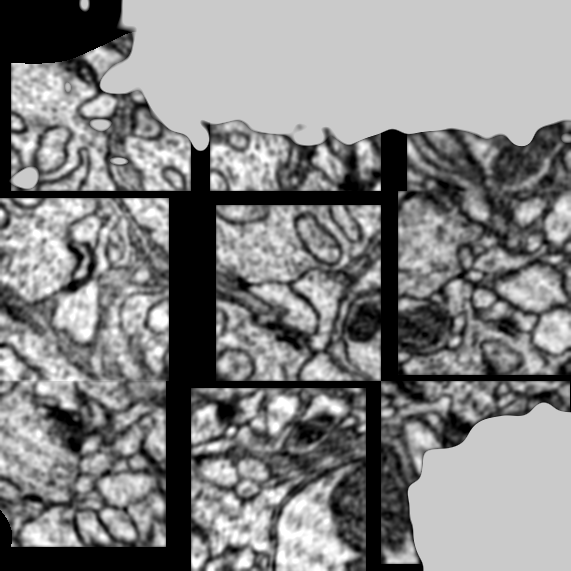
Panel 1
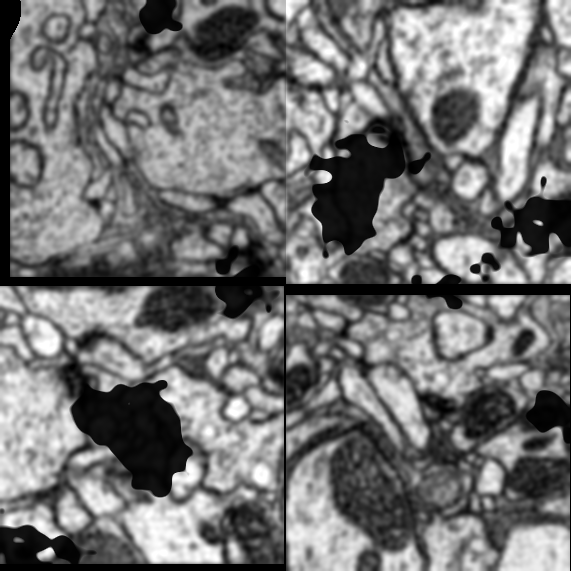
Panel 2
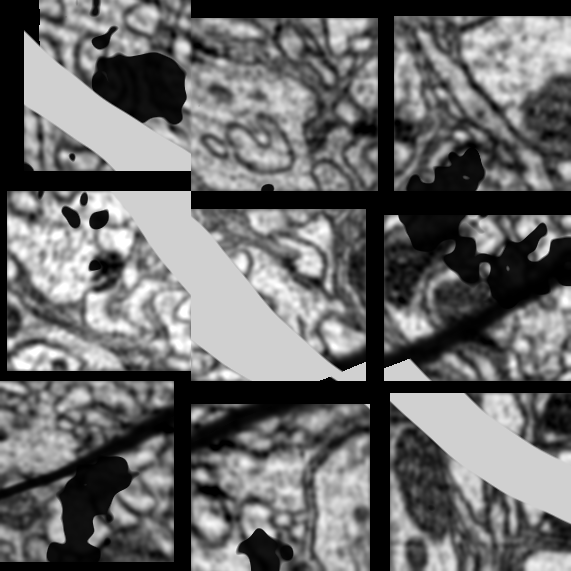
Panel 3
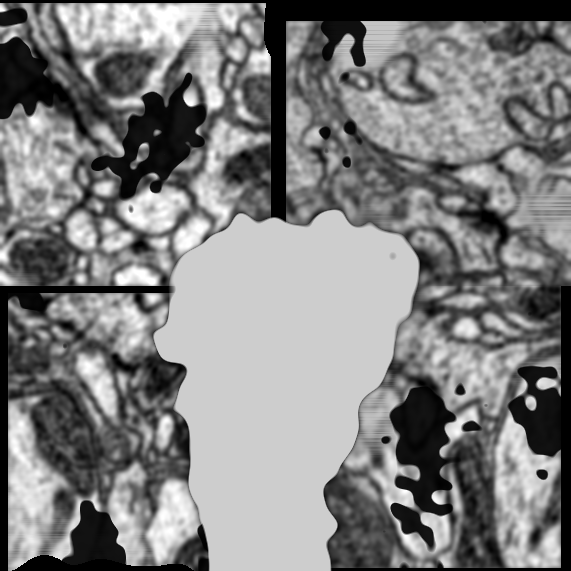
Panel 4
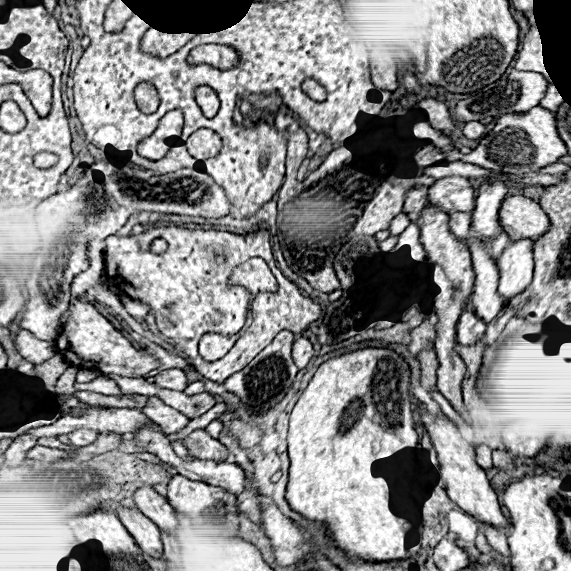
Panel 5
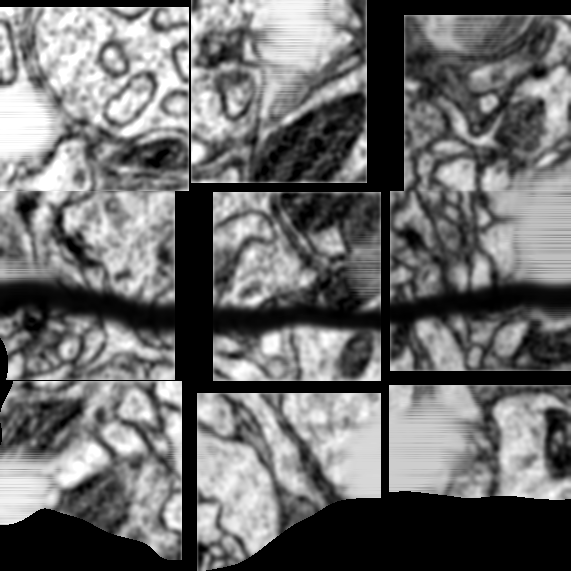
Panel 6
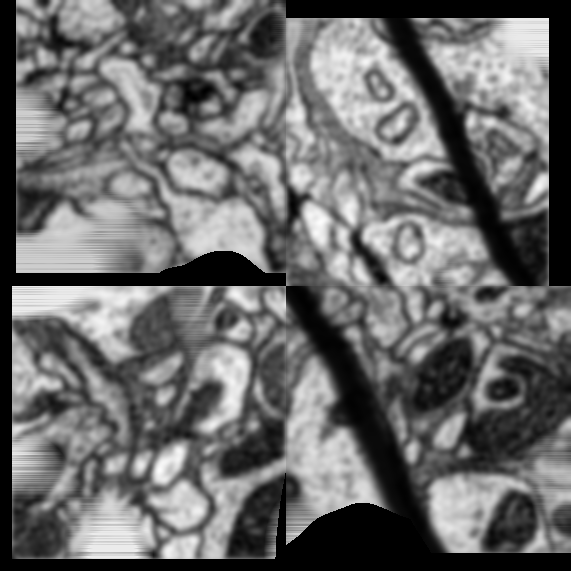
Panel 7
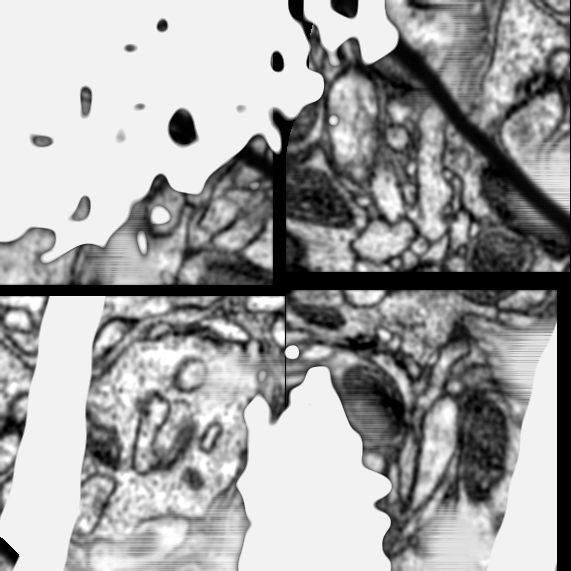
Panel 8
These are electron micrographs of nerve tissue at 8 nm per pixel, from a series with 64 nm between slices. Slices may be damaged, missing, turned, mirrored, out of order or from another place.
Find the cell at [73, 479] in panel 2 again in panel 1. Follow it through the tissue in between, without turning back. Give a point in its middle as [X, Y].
[120, 526]

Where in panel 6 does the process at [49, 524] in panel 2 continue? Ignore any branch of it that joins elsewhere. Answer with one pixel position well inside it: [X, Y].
[79, 463]

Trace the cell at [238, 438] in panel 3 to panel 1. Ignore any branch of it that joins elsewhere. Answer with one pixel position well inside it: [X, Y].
[246, 489]

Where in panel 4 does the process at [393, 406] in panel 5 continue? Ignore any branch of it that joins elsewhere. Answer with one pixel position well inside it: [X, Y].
[551, 484]

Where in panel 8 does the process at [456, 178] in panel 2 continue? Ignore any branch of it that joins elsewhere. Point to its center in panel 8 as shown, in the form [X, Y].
[399, 139]

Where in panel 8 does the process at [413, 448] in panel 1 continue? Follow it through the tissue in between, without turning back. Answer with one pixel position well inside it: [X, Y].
[439, 435]

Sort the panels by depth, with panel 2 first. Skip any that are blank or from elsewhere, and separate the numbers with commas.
2, 4, 1, 3, 8, 7, 6, 5

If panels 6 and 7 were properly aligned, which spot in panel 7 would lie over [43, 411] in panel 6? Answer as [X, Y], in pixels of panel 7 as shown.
[29, 191]

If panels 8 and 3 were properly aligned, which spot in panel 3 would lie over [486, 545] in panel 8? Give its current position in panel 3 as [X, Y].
[426, 570]

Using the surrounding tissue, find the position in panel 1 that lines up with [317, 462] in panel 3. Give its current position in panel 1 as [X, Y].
[285, 500]

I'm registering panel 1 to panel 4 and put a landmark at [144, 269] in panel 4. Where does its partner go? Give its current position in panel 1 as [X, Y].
[509, 345]

